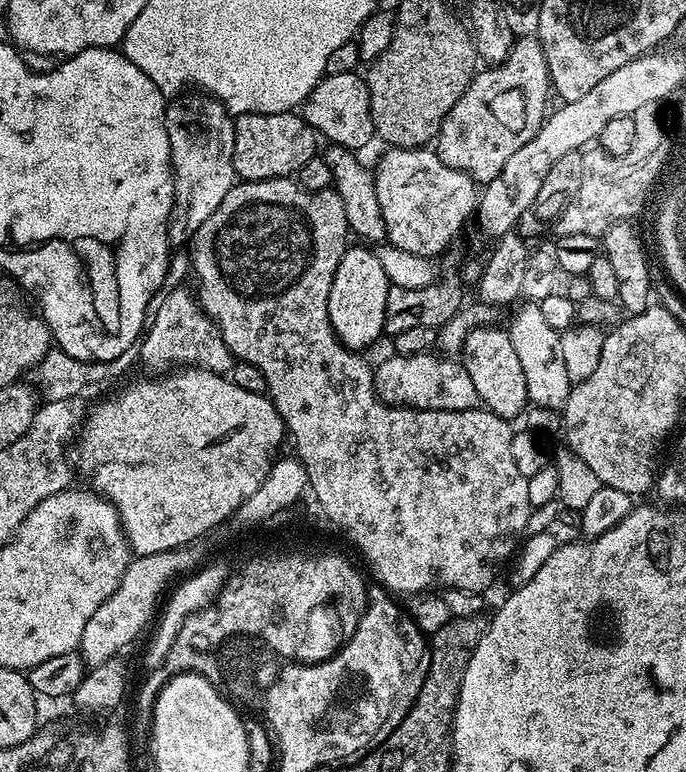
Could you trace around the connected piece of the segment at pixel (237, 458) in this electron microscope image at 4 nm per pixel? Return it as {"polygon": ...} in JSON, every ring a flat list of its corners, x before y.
{"polygon":[[191,366,172,370,165,380,136,380,129,388,124,388,113,400,104,400,96,409,94,407,84,418,78,433,78,445,80,444,80,468,84,476,89,480,91,491,98,493,105,500,111,502,120,516,120,525,124,536,128,539,128,547,135,555,162,554,166,550,180,548,184,544,195,544,207,532,212,532,216,527,223,525,229,516,232,516,258,486,266,478,266,474,272,469,272,465,278,459,276,451,280,443,286,440,284,419,278,414,271,399,264,394,250,394,250,390,242,390,242,386,233,384,231,379,218,373,212,373,205,368]]}

